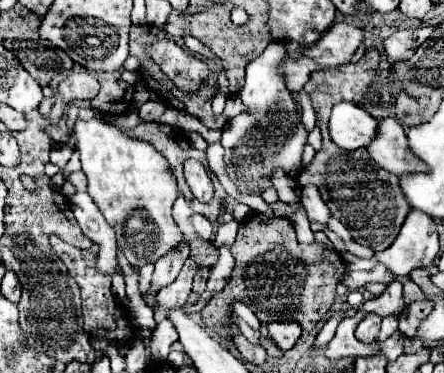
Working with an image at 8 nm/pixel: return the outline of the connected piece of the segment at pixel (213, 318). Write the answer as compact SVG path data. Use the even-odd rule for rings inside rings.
M252 215L240 223L234 245L230 247L236 267L224 291L214 297L204 309L202 319L204 325L210 327L218 323L218 305L228 311L230 305L240 299L244 301L260 323L272 321L298 321L302 329L312 331L320 319L328 313L336 297L336 285L340 283L346 265L334 249L324 249L320 245L302 245L296 241L296 233L292 223L286 217L264 217ZM306 259L322 259L320 265L308 265Z

